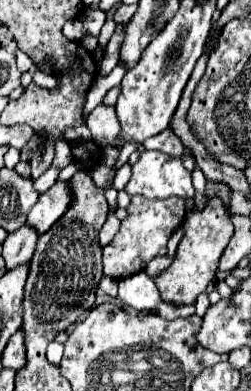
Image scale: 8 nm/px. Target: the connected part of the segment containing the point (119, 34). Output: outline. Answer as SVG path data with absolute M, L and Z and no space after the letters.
M125 25L117 27L115 33L113 33L113 37L111 37L111 41L107 43L107 47L105 47L105 57L103 57L103 61L99 63L99 75L103 75L103 77L109 75L111 69L117 65L119 47L121 47L123 39L125 39Z

